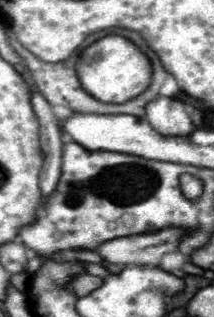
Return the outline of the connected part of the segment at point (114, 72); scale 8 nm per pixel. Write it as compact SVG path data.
M109 34L97 42L93 42L91 46L87 46L77 64L77 76L81 80L81 86L97 100L101 102L113 102L113 104L121 104L127 102L139 94L143 94L153 78L153 68L149 58L125 36L119 34Z

